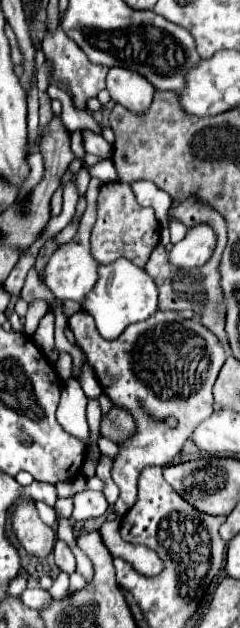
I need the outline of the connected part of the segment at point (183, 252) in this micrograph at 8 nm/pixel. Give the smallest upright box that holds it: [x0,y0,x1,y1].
[168,224,216,268]

